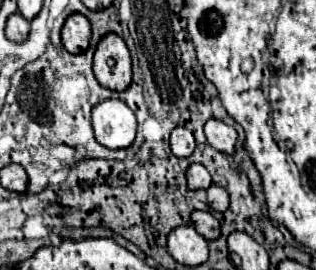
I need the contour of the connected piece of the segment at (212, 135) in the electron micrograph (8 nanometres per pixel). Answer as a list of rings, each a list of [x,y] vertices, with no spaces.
[[[211,118],[205,122],[205,136],[213,148],[233,154],[233,148],[237,142],[237,132],[233,126],[229,126],[217,118]]]

